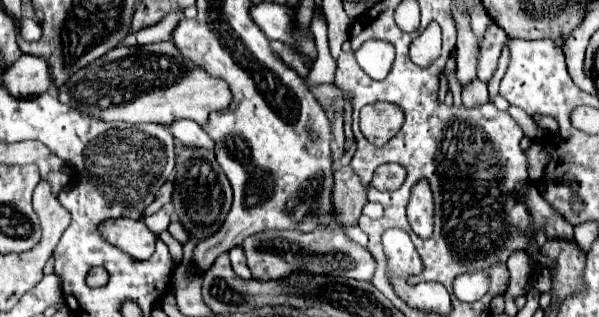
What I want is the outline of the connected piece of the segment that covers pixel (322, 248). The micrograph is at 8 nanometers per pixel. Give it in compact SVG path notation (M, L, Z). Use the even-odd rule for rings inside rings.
M316 228L308 234L300 230L266 230L254 236L254 240L244 240L248 268L254 278L274 280L280 276L288 276L294 270L308 270L316 274L338 274L356 280L372 280L376 270L376 258L362 246L358 246L350 236L342 230L326 230Z

